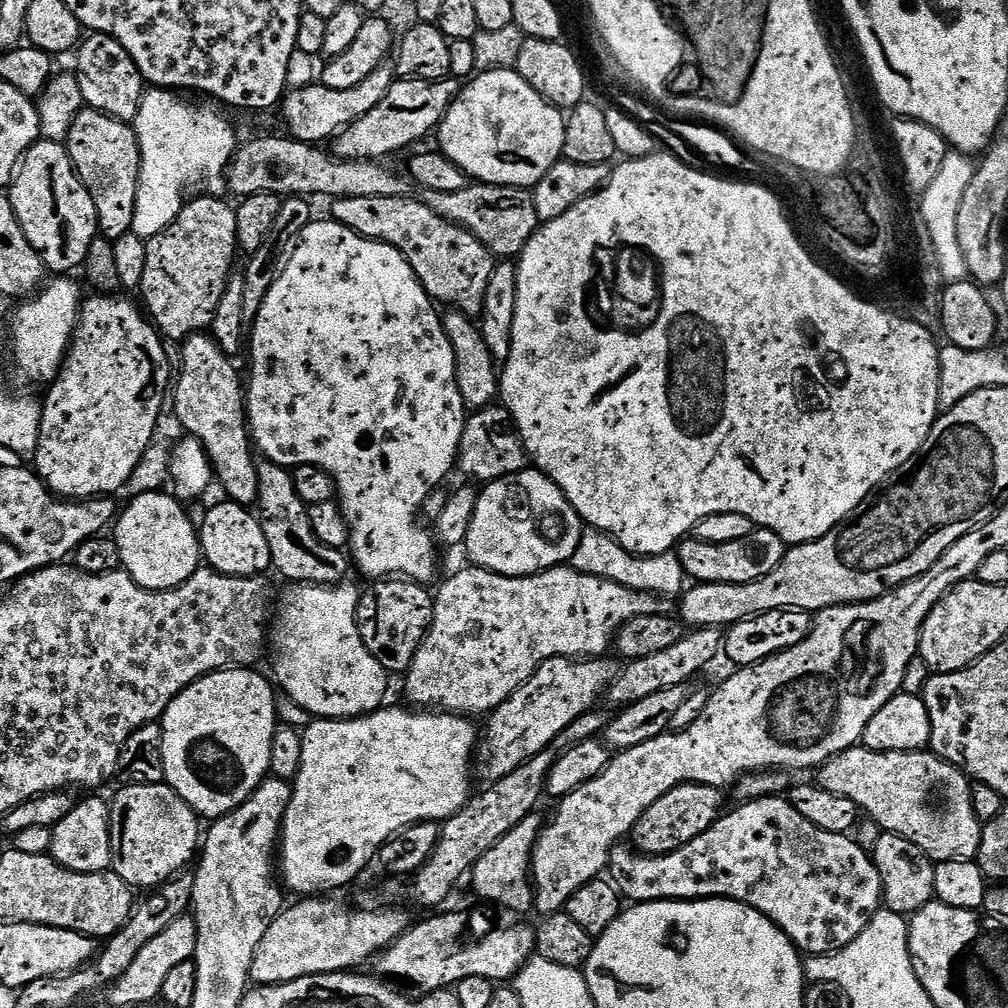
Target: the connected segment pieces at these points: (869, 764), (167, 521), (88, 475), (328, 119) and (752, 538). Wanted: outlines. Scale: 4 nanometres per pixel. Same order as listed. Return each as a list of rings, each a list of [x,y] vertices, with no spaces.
[[[857,746],[830,758],[818,769],[818,783],[830,794],[842,794],[850,798],[861,813],[884,832],[895,832],[897,836],[914,842],[934,862],[942,860],[976,860],[980,849],[982,822],[974,814],[972,784],[961,768],[946,762],[931,750],[919,752],[875,752]]]
[[[167,491],[144,493],[123,505],[114,521],[114,539],[123,571],[151,592],[165,592],[185,584],[202,564],[198,529],[191,524],[189,509]]]
[[[92,294],[81,303],[80,319],[76,321],[76,333],[68,345],[64,365],[56,379],[47,385],[48,397],[42,400],[34,471],[49,490],[65,500],[90,500],[93,496],[116,494],[152,444],[156,423],[166,408],[170,376],[168,380],[165,341],[151,319],[121,296]]]
[[[385,62],[382,66],[378,66],[378,70],[374,70],[374,74],[370,74],[370,78],[366,78],[366,82],[358,82],[354,90],[330,90],[325,84],[319,82],[308,84],[305,88],[294,89],[293,87],[282,101],[284,124],[288,127],[285,128],[287,135],[294,140],[314,145],[319,145],[322,142],[320,140],[331,141],[349,124],[370,114],[370,110],[374,110],[374,106],[378,106],[378,102],[386,98],[393,79],[393,65]]]
[[[756,528],[746,538],[738,538],[738,542],[702,542],[685,538],[678,545],[685,577],[701,584],[745,584],[766,578],[766,574],[782,562],[785,551],[784,540],[769,528]]]

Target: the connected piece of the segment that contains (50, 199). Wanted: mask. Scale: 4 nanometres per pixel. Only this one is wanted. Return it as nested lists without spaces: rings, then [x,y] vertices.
[[[41,138],[36,141],[34,147],[24,155],[20,166],[12,177],[10,187],[6,195],[8,201],[14,206],[14,214],[34,250],[44,259],[44,267],[52,274],[72,274],[85,263],[90,246],[98,237],[98,221],[96,219],[96,207],[94,198],[86,190],[86,186],[80,180],[67,147],[56,140]]]

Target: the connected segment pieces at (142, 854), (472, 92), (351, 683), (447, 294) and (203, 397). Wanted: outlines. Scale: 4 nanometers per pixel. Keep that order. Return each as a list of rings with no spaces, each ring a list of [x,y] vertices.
[[[165,782],[150,786],[121,787],[116,797],[111,797],[112,810],[112,866],[111,871],[117,872],[129,886],[137,889],[152,890],[173,879],[188,863],[191,865],[197,859],[198,849],[202,844],[201,821],[196,811]]]
[[[496,68],[473,75],[461,87],[455,102],[446,110],[438,129],[439,151],[458,165],[464,175],[482,184],[531,190],[564,155],[565,113],[553,106],[526,78],[511,68]]]
[[[292,582],[287,587],[280,596],[280,605],[277,608],[275,605],[274,619],[270,624],[271,675],[279,691],[283,695],[285,692],[298,707],[305,708],[312,718],[351,720],[353,716],[377,712],[385,703],[384,695],[388,692],[390,676],[380,665],[378,658],[374,658],[374,654],[366,650],[366,642],[362,642],[356,621],[361,589],[355,588],[351,582],[335,586]]]
[[[415,195],[346,198],[335,201],[331,206],[331,215],[337,224],[354,230],[368,240],[381,240],[403,254],[420,279],[421,286],[437,305],[448,304],[444,306],[473,318],[479,317],[486,298],[486,286],[490,283],[490,274],[496,269],[497,261],[492,251],[482,246],[474,234],[442,218]]]
[[[211,335],[189,336],[181,348],[184,348],[180,352],[181,376],[174,380],[171,411],[176,414],[183,431],[205,448],[215,483],[224,487],[228,495],[225,497],[233,504],[255,505],[258,501],[257,457],[248,430],[246,388],[242,376],[236,373],[233,361]]]

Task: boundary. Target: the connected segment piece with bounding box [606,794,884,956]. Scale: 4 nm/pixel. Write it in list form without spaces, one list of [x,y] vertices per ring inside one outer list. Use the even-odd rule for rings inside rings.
[[[783,795],[762,796],[759,800],[750,800],[739,806],[741,808],[736,808],[733,812],[725,811],[720,819],[714,822],[714,826],[710,826],[710,830],[706,830],[706,834],[694,838],[694,842],[682,846],[676,852],[667,852],[664,856],[646,856],[637,852],[632,846],[613,848],[606,872],[612,883],[615,884],[616,891],[625,901],[637,904],[649,904],[655,900],[707,900],[709,898],[737,900],[743,904],[749,904],[754,910],[758,910],[763,916],[773,920],[792,939],[792,943],[800,949],[801,953],[808,956],[827,956],[835,952],[837,948],[844,948],[850,942],[854,942],[854,938],[858,938],[858,934],[862,934],[862,930],[866,930],[866,926],[872,921],[873,914],[881,911],[884,894],[876,864],[866,849],[856,843],[851,835],[822,830],[818,826],[814,826],[814,822],[806,822],[806,818],[802,818],[802,814],[798,814],[798,810],[794,810],[794,806]]]

